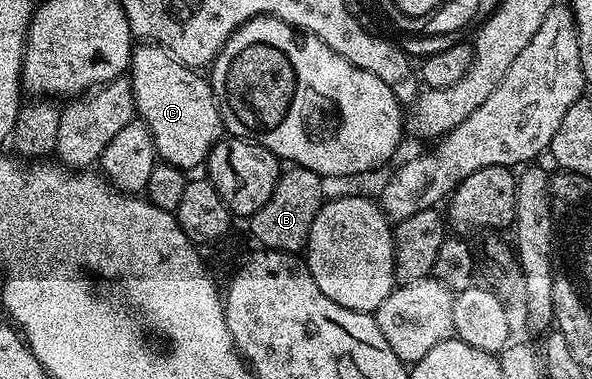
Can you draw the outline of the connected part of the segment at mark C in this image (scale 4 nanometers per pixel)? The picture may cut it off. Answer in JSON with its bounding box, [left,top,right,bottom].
[129,40,224,172]

